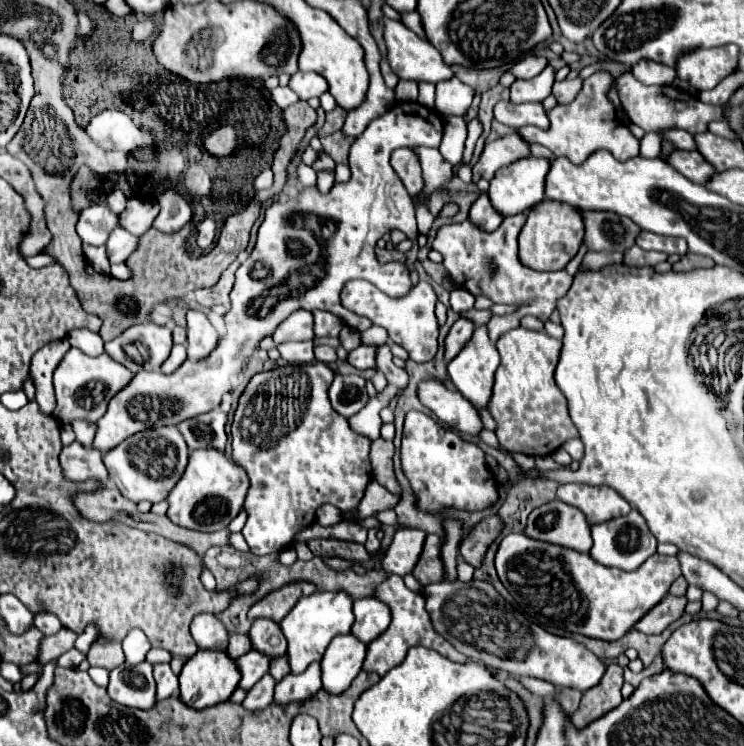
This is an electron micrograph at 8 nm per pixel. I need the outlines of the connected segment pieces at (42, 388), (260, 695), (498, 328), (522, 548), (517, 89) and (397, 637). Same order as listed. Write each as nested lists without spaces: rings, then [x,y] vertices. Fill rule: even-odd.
[[[60,339],[48,343],[32,357],[30,375],[36,389],[36,403],[44,415],[52,415],[56,407],[52,373],[66,355],[66,349],[70,349],[68,339]]]
[[[266,673],[246,695],[242,707],[250,713],[256,713],[256,711],[262,711],[266,709],[270,703],[272,703],[272,695],[274,695],[274,679]]]
[[[518,213],[512,217],[504,217],[502,225],[494,233],[484,233],[478,227],[474,227],[470,221],[464,223],[452,223],[438,229],[432,247],[442,253],[444,257],[444,269],[452,275],[456,283],[460,283],[466,291],[470,291],[474,297],[488,297],[494,303],[502,305],[516,305],[514,313],[508,315],[492,315],[488,321],[488,335],[490,341],[496,343],[502,333],[516,329],[520,325],[520,319],[524,315],[534,315],[542,321],[548,321],[550,313],[556,307],[556,301],[570,289],[573,277],[564,269],[555,272],[538,273],[528,267],[522,267],[518,259],[514,259],[518,251],[518,233],[522,225],[526,223],[526,213]],[[488,263],[496,265],[496,271],[490,273]]]
[[[512,533],[512,535],[506,535],[498,545],[496,571],[498,571],[502,585],[514,597],[514,601],[538,625],[554,625],[570,633],[580,633],[580,635],[604,639],[604,641],[616,641],[644,613],[648,613],[656,603],[660,603],[666,597],[672,581],[680,575],[680,563],[676,557],[654,553],[654,557],[648,557],[638,569],[622,571],[616,567],[604,567],[596,563],[588,553],[562,549],[560,545],[546,545],[542,541],[530,541],[522,533]]]
[[[546,65],[542,73],[532,79],[516,79],[510,85],[510,101],[512,103],[528,103],[528,101],[544,101],[554,85],[554,67]]]
[[[390,575],[386,581],[382,581],[380,585],[376,585],[374,589],[374,597],[378,601],[382,601],[384,605],[388,605],[390,613],[392,613],[392,621],[390,621],[390,627],[380,635],[380,639],[374,639],[372,645],[368,645],[368,651],[366,651],[366,659],[364,659],[364,665],[362,669],[364,671],[374,671],[378,673],[380,677],[390,671],[392,667],[396,667],[404,657],[406,657],[406,651],[414,645],[422,645],[422,647],[428,647],[428,649],[434,649],[438,651],[440,655],[448,657],[450,661],[456,661],[456,663],[466,663],[466,655],[458,653],[444,637],[440,637],[436,631],[434,631],[434,625],[432,625],[432,619],[428,615],[428,611],[424,609],[424,593],[416,593],[416,591],[410,591],[402,577],[400,575]]]

